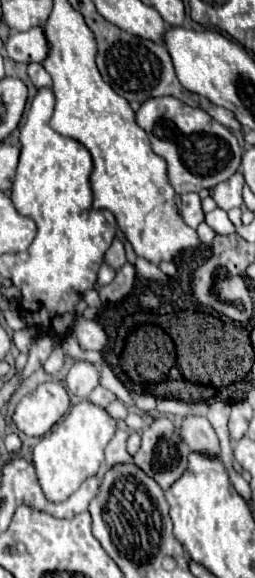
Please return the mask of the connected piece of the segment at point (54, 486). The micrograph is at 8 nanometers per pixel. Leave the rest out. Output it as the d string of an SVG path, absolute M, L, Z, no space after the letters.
M79 402L61 422L55 424L49 434L39 440L33 450L33 466L37 470L41 490L49 502L67 500L87 478L101 472L105 462L103 448L115 434L115 424L117 422L101 406Z

